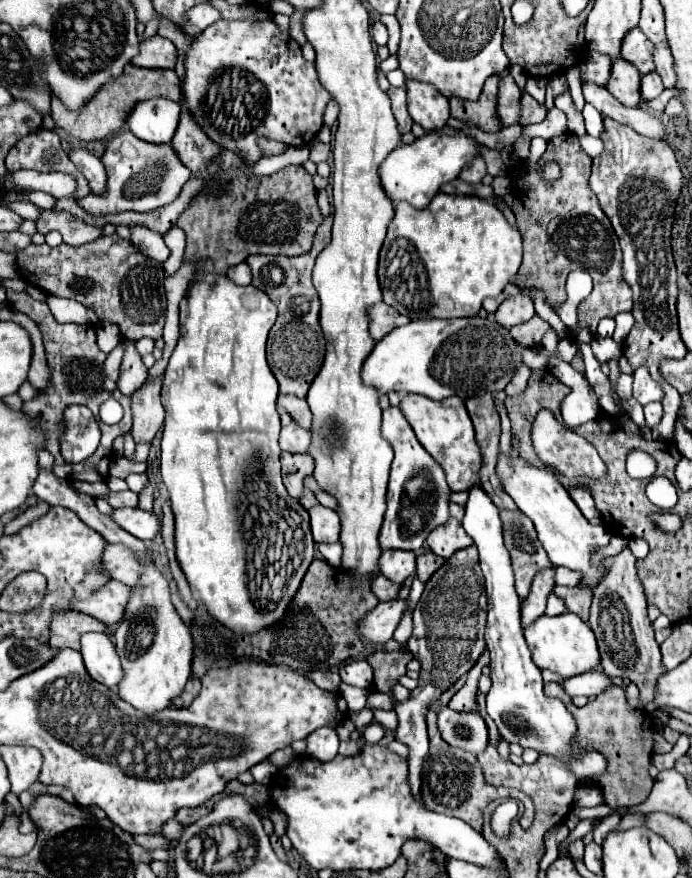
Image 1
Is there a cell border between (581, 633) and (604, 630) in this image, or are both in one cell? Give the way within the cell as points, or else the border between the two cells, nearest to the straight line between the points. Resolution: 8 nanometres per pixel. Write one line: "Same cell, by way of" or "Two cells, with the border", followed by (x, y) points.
Two cells, with the border (588, 621), (591, 630), (593, 630), (593, 632), (595, 633), (595, 638), (597, 639), (597, 644), (601, 655), (600, 666)

